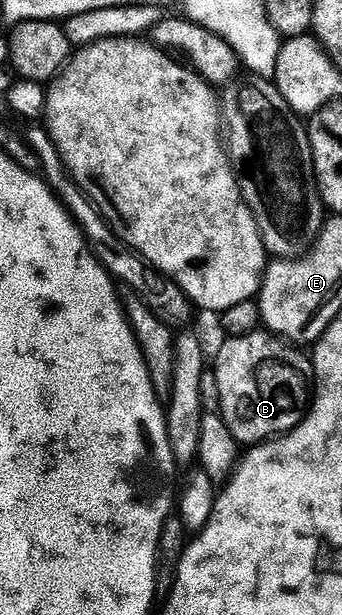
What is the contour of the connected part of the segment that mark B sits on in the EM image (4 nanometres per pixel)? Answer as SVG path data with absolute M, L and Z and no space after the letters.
M261 329L250 333L246 337L237 339L228 337L223 340L220 352L216 355L214 372L217 377L221 405L219 414L223 416L230 433L240 445L255 445L294 430L308 415L310 400L314 395L314 380L316 369L307 354L303 355L299 346L293 345L279 335L273 335Z

